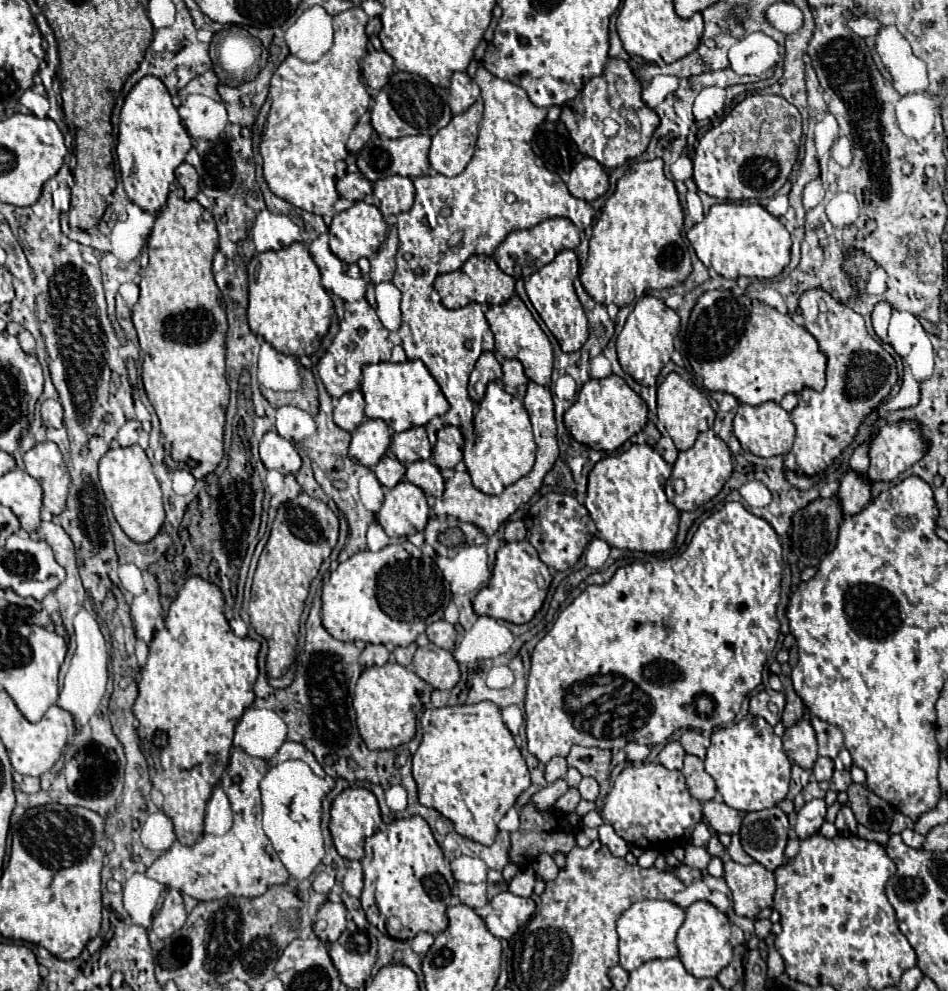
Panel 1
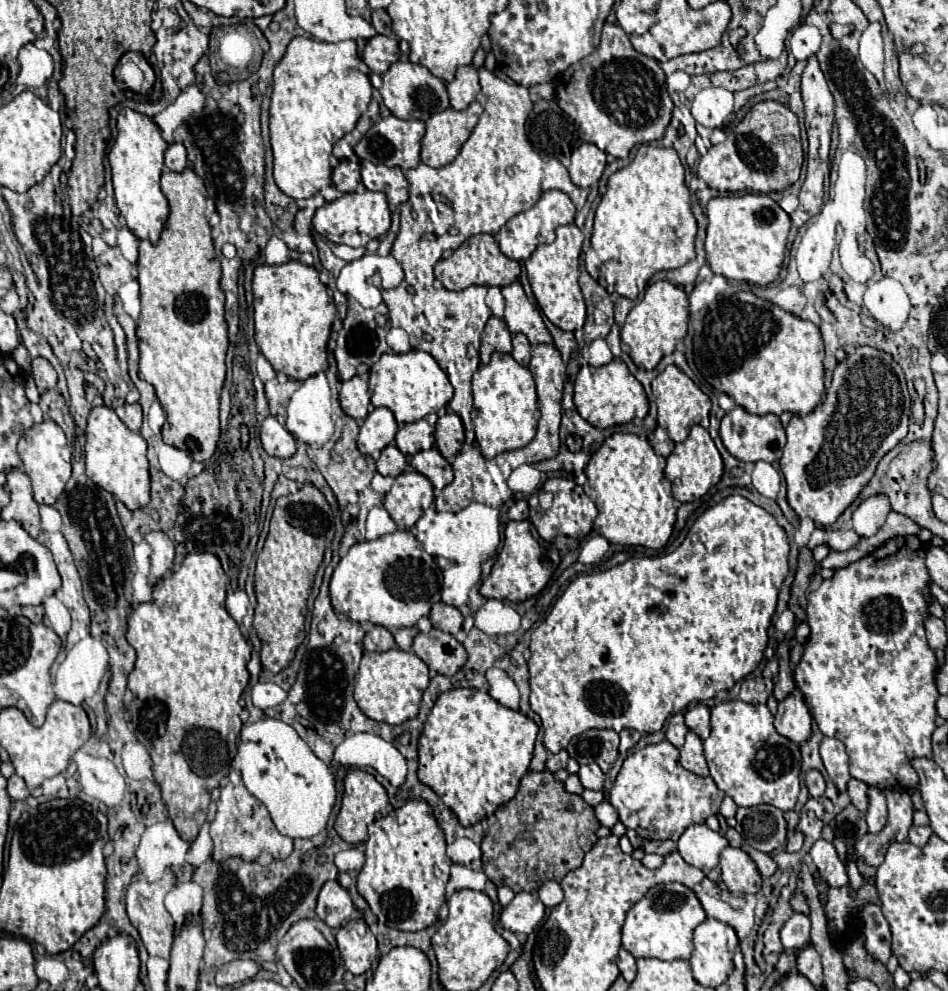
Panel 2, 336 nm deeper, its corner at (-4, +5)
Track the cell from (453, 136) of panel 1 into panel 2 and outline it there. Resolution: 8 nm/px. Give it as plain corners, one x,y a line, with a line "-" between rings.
472,101
462,111
448,107
446,111
432,115
426,121
426,135
422,139
422,163
430,167
444,167
452,163
476,127
482,111
482,105

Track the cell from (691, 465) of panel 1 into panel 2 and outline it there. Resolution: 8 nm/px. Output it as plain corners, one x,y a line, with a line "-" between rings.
694,425
688,439
684,443
676,443
674,451
670,453
670,457
666,459
666,469
664,469
666,477
672,483
672,495
680,501
680,503
690,503
700,499
702,495
708,493
708,489
712,485
716,485
722,479
724,473
724,465
722,465
722,457
710,437
710,433
700,427

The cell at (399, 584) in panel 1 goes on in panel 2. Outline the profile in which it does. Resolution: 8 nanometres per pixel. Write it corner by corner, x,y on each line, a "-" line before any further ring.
398,529
376,541
364,541
350,547
350,551
340,559
340,563
332,573
330,601
336,613
346,615
352,621
358,623
370,621
374,625
382,625
390,631
396,631
402,627
414,627
420,617
426,617
432,605
440,601
440,589
442,589
442,577
436,559
422,549
418,539
410,531

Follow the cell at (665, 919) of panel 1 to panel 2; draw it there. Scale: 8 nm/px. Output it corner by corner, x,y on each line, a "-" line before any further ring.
666,883
652,887
630,911
622,927
622,947
636,959
656,957
664,961
688,959
692,955
692,931
706,919
706,913
688,887

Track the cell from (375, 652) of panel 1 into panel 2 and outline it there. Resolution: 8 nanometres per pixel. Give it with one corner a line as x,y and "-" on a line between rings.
374,625
372,629
368,629
366,637
364,637
364,649
366,651
390,651
396,647
396,641
392,637
392,633
386,627
378,627

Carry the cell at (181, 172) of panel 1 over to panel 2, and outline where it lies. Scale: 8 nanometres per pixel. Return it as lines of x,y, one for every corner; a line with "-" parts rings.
172,143
166,153
164,153
164,163
170,171
176,171
176,173
182,173
188,165
188,153
186,153
186,147
182,143

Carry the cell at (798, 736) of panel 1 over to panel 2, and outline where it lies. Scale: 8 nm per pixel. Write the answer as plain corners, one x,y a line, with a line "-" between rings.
788,695
784,701
780,701
774,727
780,735
798,745
808,741
812,735
812,715
804,699
798,695

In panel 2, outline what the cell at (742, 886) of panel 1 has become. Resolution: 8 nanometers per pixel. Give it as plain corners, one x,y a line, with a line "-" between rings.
726,847
720,853
720,869
722,881
734,895
758,893
762,889
762,875
756,863
736,847

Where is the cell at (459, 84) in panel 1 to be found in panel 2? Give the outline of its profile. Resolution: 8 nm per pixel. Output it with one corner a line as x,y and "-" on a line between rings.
474,65
458,67
454,81
446,83
448,93
450,93
450,105
454,109
466,109
476,95
480,93
480,83
478,83
478,71

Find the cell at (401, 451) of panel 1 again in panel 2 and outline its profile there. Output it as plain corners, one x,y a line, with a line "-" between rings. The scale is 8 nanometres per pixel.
424,419
416,423
408,423
398,429
396,445
408,457
418,451
431,449
434,445
434,429

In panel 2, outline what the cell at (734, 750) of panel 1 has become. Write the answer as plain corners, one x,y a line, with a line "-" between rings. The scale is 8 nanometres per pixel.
740,699
720,703
712,709
712,733
704,741
704,755
710,767
710,777
714,779
718,789
722,789
728,797
732,797
734,803
740,807
770,803
782,811
788,811
794,809
796,805
800,793
800,765
802,765
800,749
790,739
778,735
772,721
774,717
766,705
748,705

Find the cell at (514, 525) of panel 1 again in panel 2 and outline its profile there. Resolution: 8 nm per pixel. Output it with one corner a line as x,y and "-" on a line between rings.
524,499
516,501
510,509
508,509
508,519
514,519
514,521
522,521
522,519
528,519
528,505

